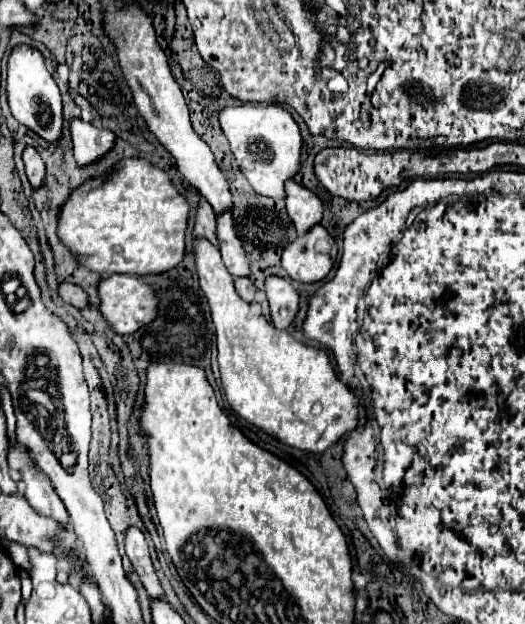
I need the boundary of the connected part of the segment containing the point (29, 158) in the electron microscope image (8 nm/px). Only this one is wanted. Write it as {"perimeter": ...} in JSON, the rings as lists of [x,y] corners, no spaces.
{"perimeter":[[[27,146],[23,152],[23,162],[25,162],[25,170],[27,170],[27,178],[31,182],[31,186],[37,190],[41,186],[41,182],[45,182],[45,164],[41,160],[41,156],[37,154],[35,148]]]}

